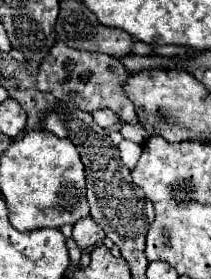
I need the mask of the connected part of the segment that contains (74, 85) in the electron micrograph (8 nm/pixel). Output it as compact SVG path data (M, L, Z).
M61 40L51 48L47 60L39 66L37 88L41 92L53 94L61 102L71 102L75 108L83 112L95 112L99 108L111 108L119 114L123 122L131 122L135 118L135 110L131 100L123 92L123 84L127 80L127 70L123 62L115 56L99 54L99 52L85 52L75 50Z

